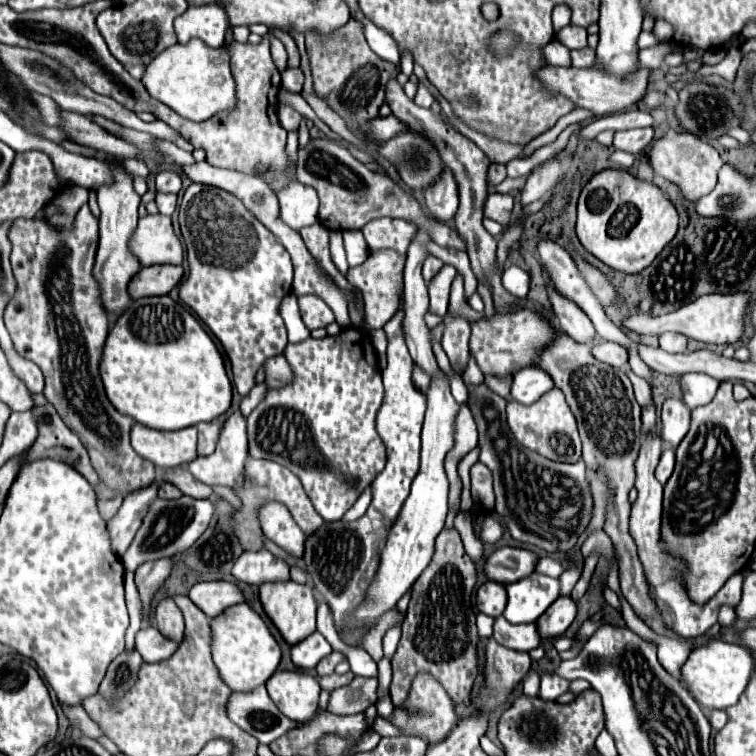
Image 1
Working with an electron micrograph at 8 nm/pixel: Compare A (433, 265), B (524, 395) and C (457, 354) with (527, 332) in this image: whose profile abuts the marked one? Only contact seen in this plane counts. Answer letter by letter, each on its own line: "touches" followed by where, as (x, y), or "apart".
A: apart
B: touches (521, 368)
C: touches (469, 337)

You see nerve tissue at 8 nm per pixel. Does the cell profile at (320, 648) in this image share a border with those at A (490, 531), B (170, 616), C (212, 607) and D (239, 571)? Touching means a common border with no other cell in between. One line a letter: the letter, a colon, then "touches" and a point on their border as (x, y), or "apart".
A: apart
B: apart
C: apart
D: apart

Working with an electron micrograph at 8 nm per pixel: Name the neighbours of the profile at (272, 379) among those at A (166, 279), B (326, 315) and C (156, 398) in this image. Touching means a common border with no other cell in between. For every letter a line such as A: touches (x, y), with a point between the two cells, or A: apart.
A: apart
B: apart
C: apart

